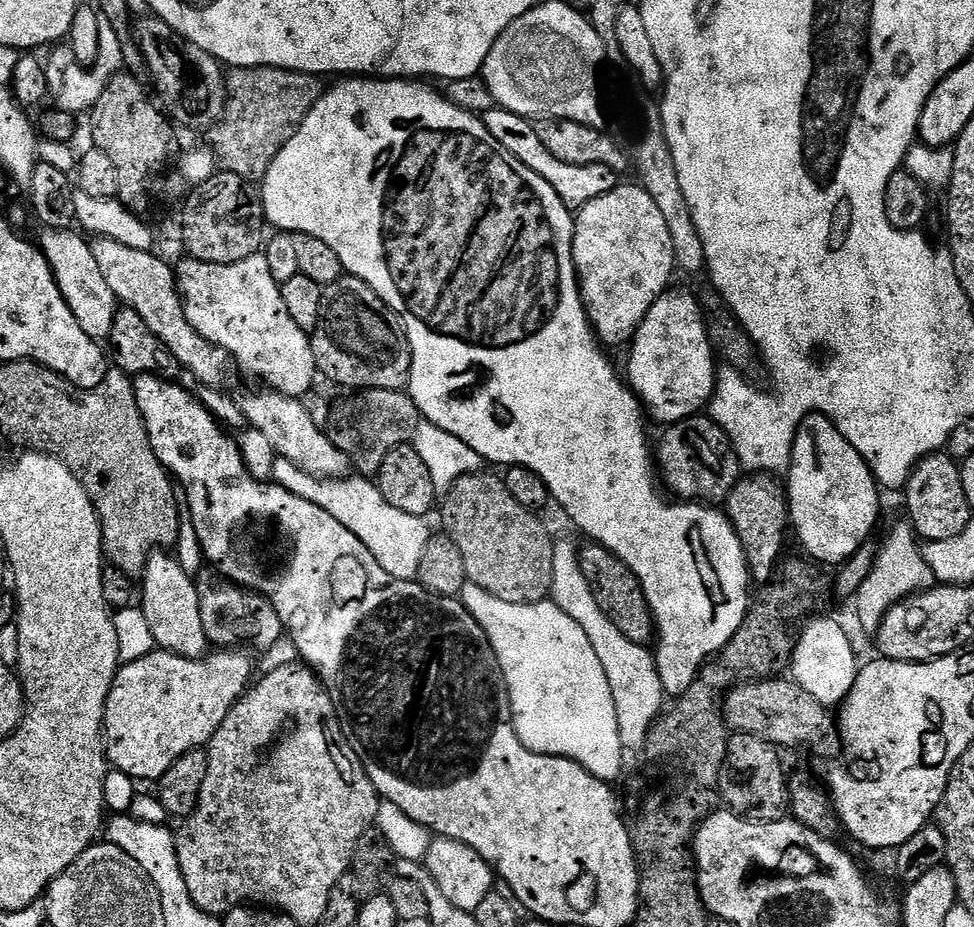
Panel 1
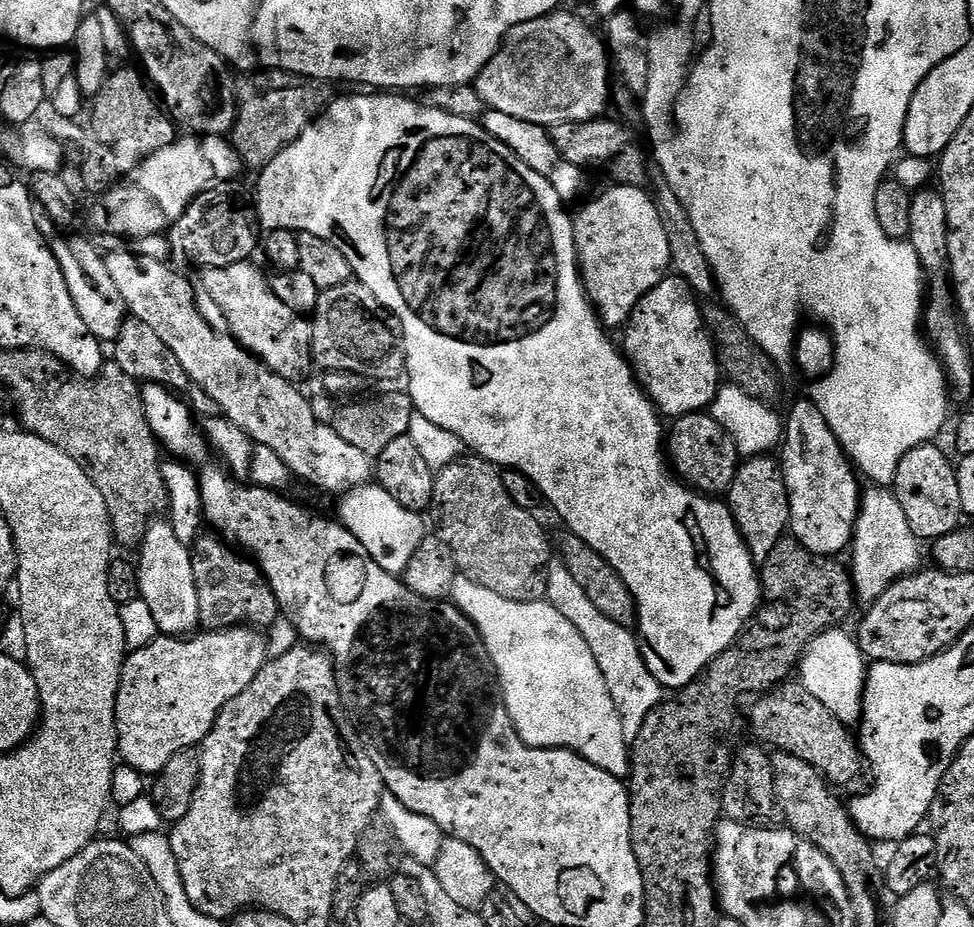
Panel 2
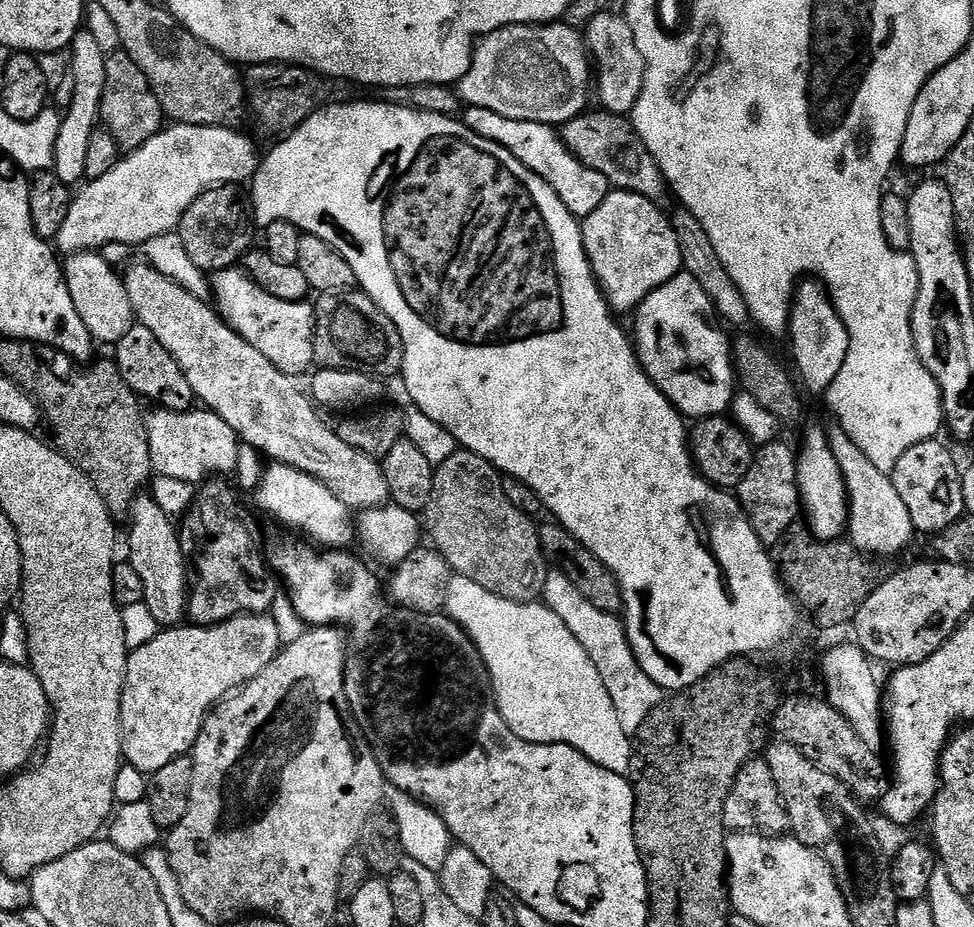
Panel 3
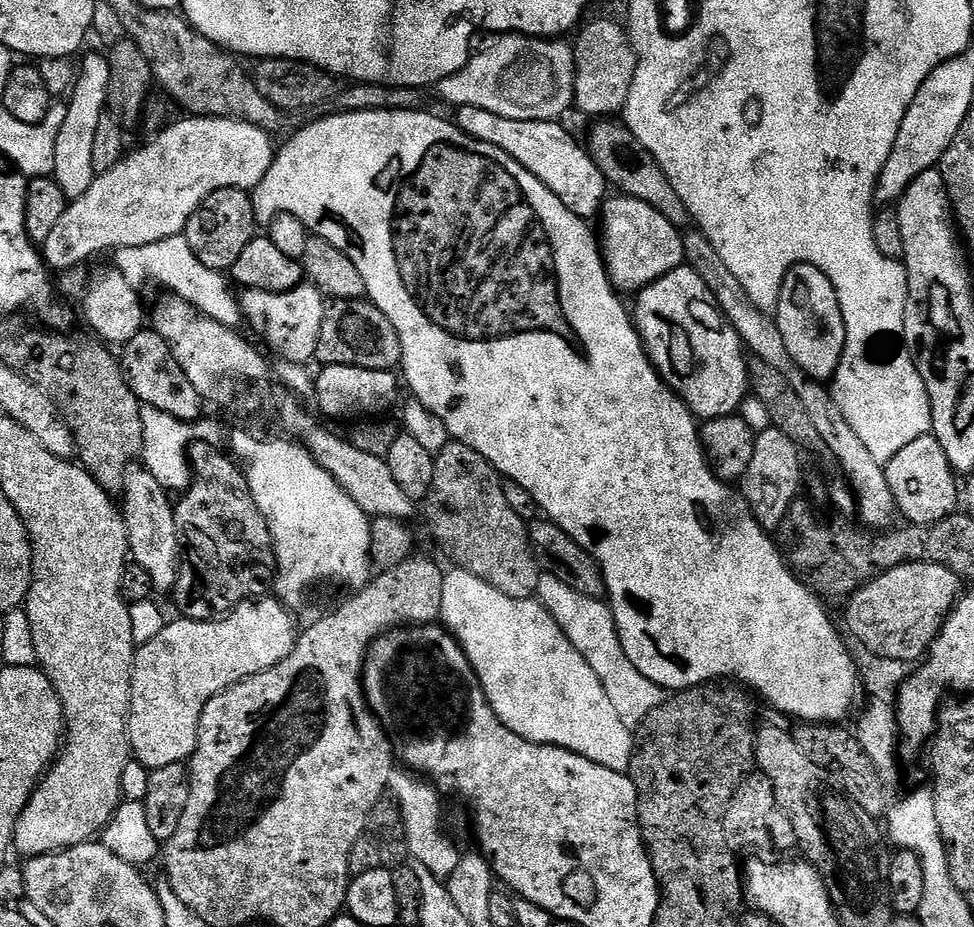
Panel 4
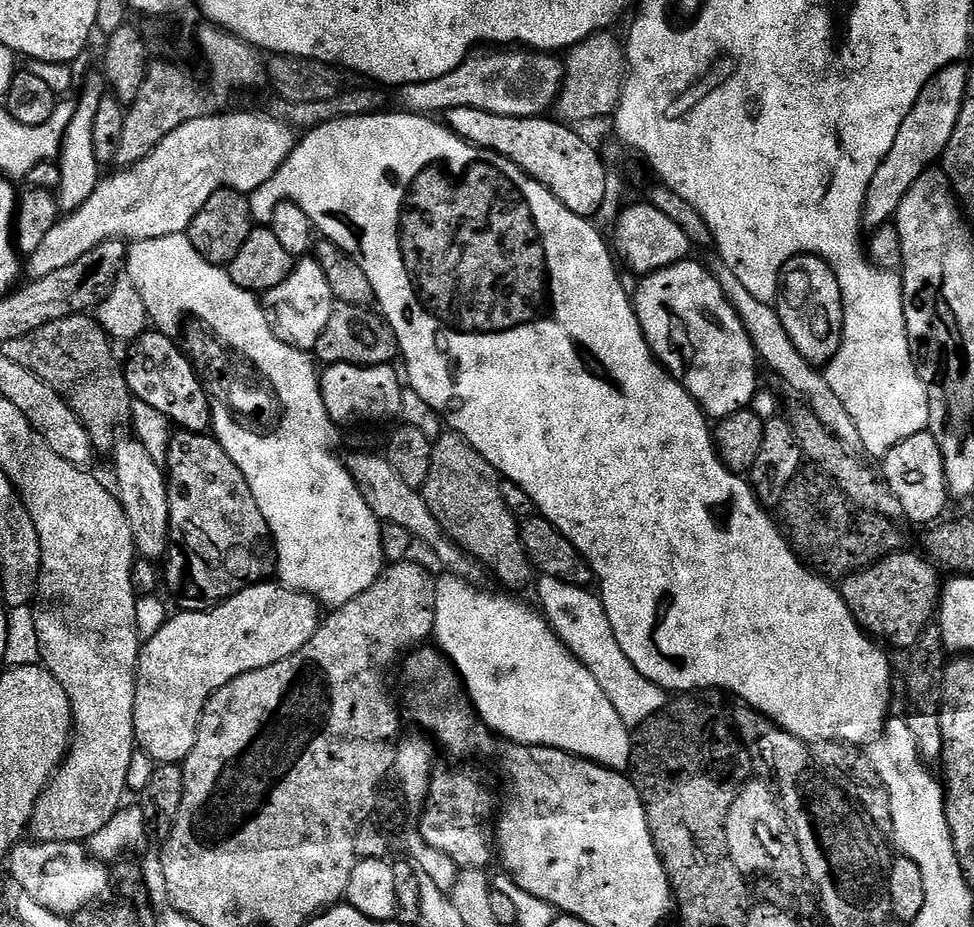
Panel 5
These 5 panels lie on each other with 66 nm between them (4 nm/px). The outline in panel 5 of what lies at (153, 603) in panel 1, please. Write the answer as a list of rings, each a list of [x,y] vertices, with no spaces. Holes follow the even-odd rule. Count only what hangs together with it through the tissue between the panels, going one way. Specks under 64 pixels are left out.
[[[130,438],[130,440],[117,439],[114,444],[115,452],[116,484],[114,483],[114,491],[120,501],[120,505],[124,507],[130,526],[134,530],[136,551],[145,560],[159,561],[167,553],[170,543],[168,538],[168,523],[170,522],[170,506],[168,505],[169,481],[166,479],[165,469],[150,456],[149,451],[137,438]]]

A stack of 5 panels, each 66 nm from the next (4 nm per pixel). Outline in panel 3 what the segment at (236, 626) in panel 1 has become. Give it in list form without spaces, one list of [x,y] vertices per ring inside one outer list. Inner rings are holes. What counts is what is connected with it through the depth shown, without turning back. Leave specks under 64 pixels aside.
[[[224,478],[209,479],[207,483],[199,489],[198,495],[195,497],[195,503],[187,512],[186,517],[183,519],[182,527],[179,529],[182,554],[184,555],[184,562],[189,571],[188,611],[186,616],[187,619],[197,628],[213,628],[216,624],[225,624],[227,620],[232,620],[235,616],[259,616],[261,614],[268,614],[273,611],[271,608],[276,604],[276,584],[278,588],[278,580],[274,575],[273,569],[270,567],[269,557],[266,555],[266,552],[264,556],[263,550],[260,549],[260,528],[254,521],[251,520],[250,517],[248,517],[247,510],[240,505],[240,499],[242,499],[241,493],[237,491],[231,483],[228,485],[227,482],[229,481]]]

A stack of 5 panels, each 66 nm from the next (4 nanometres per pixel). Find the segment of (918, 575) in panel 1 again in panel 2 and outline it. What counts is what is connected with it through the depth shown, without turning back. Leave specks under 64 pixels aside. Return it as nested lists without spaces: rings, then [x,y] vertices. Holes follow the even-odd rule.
[[[884,486],[865,487],[860,498],[855,536],[850,545],[850,571],[859,603],[871,606],[896,580],[921,571],[920,548],[922,542],[914,530],[910,530],[906,510],[902,510],[902,502],[898,502],[895,491]]]

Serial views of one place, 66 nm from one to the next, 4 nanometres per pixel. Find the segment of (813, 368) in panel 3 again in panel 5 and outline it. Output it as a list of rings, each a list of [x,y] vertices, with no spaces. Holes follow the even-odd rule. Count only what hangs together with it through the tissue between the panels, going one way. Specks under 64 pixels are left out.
[[[798,255],[786,264],[777,293],[776,309],[791,342],[807,361],[828,365],[840,349],[844,332],[844,303],[833,268],[820,256]]]

